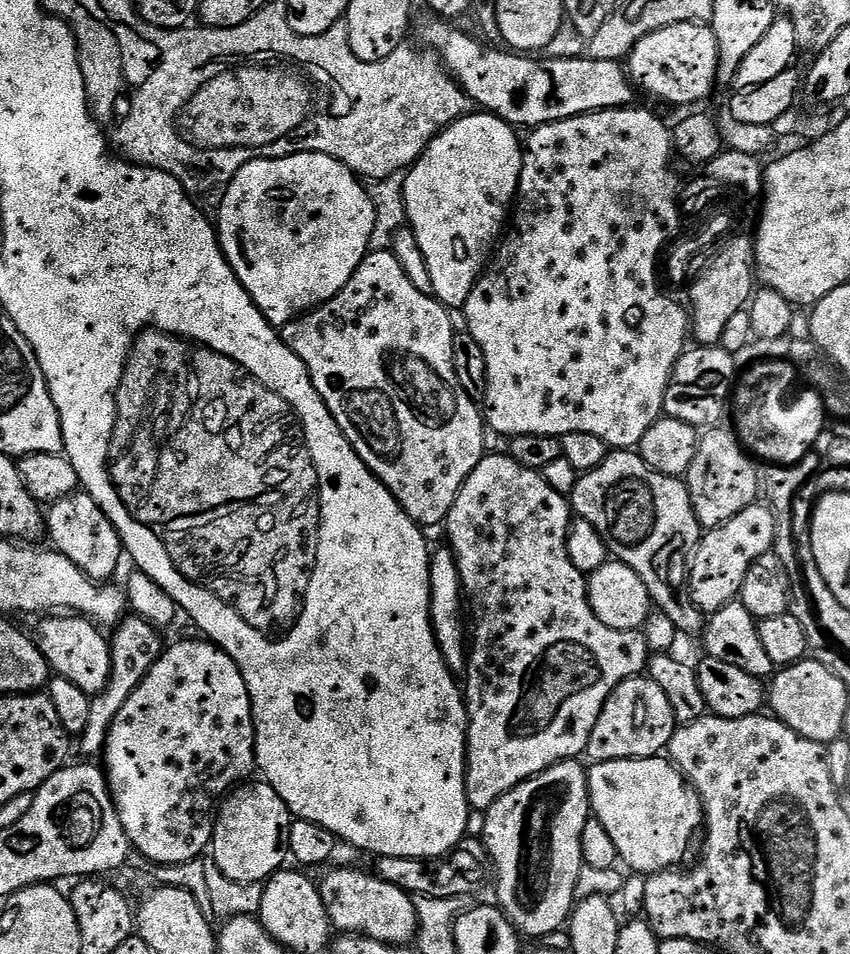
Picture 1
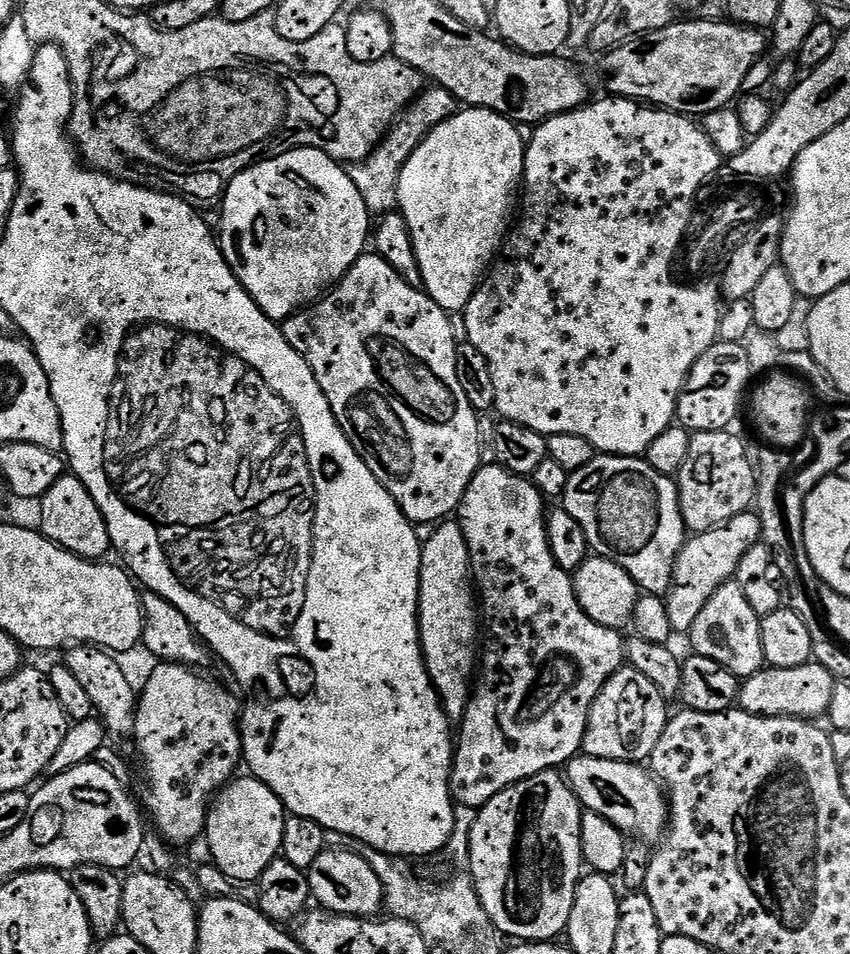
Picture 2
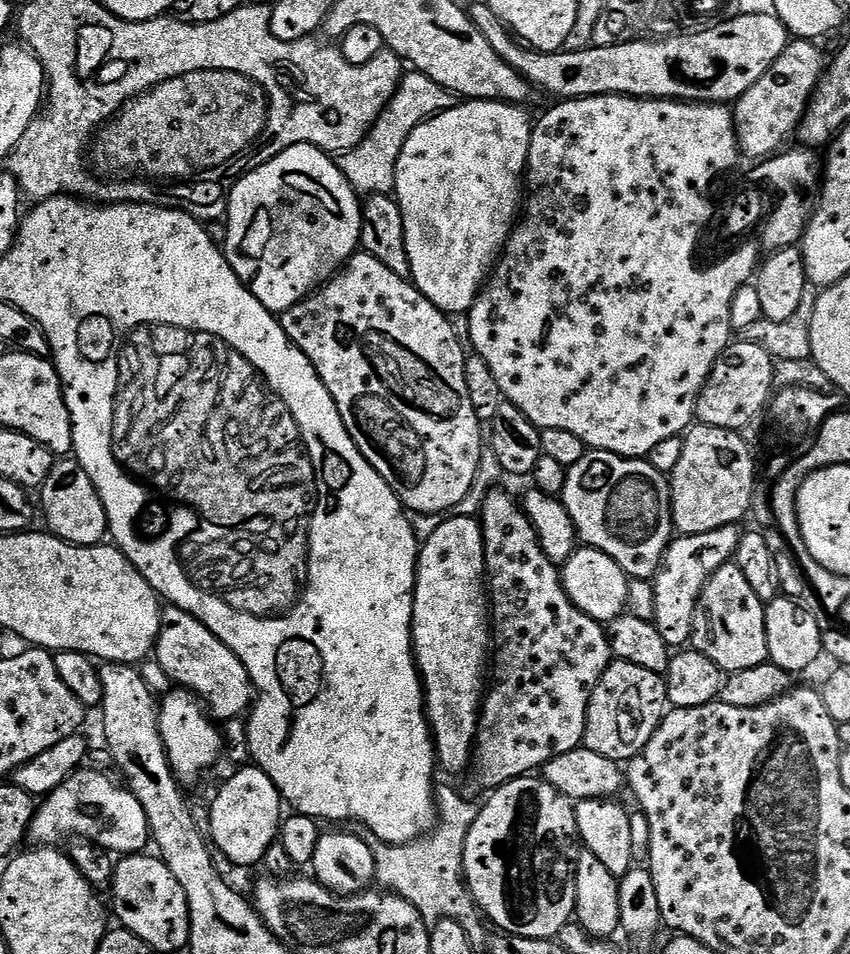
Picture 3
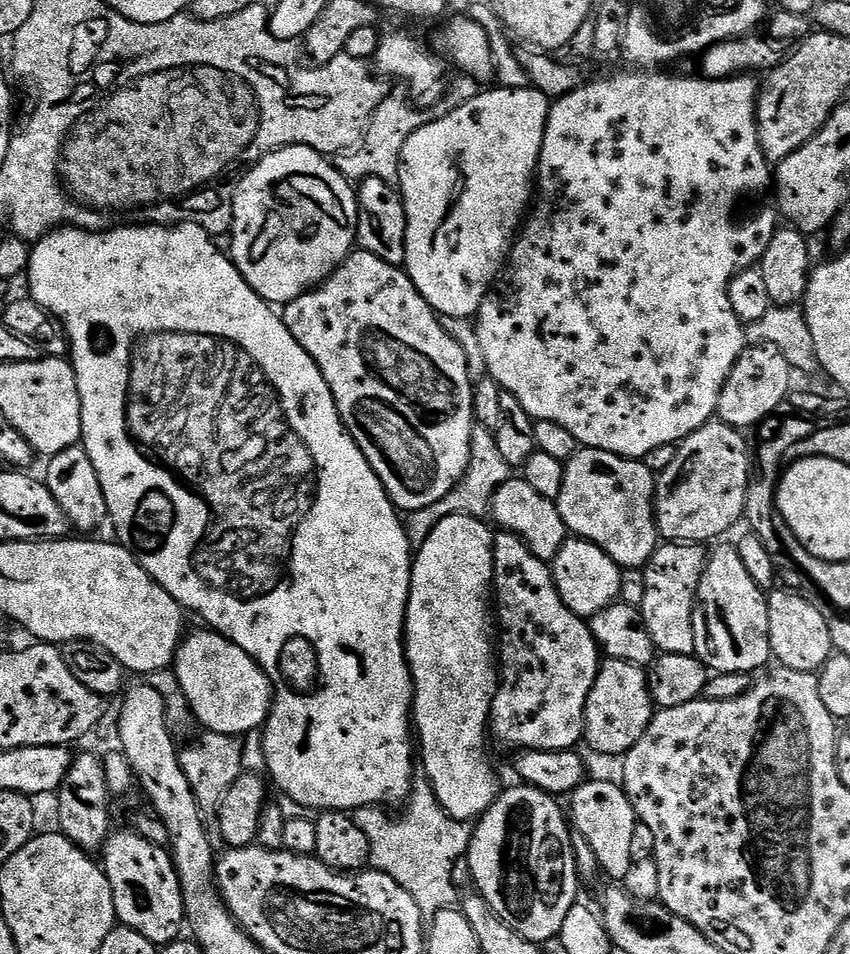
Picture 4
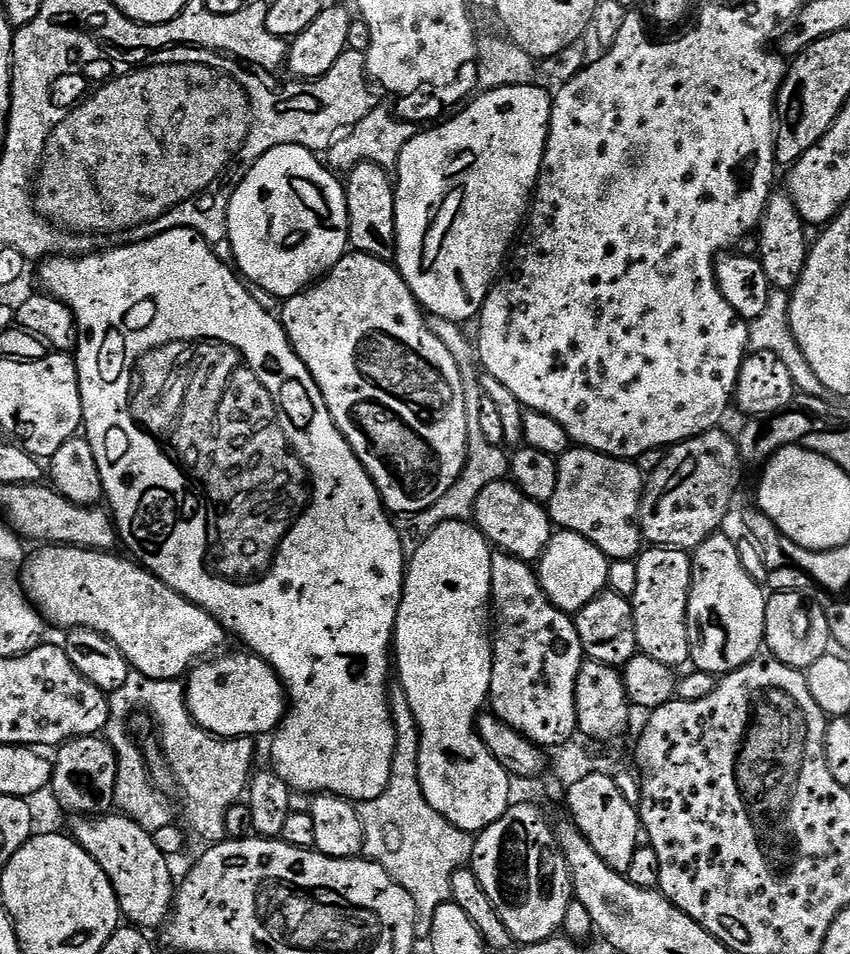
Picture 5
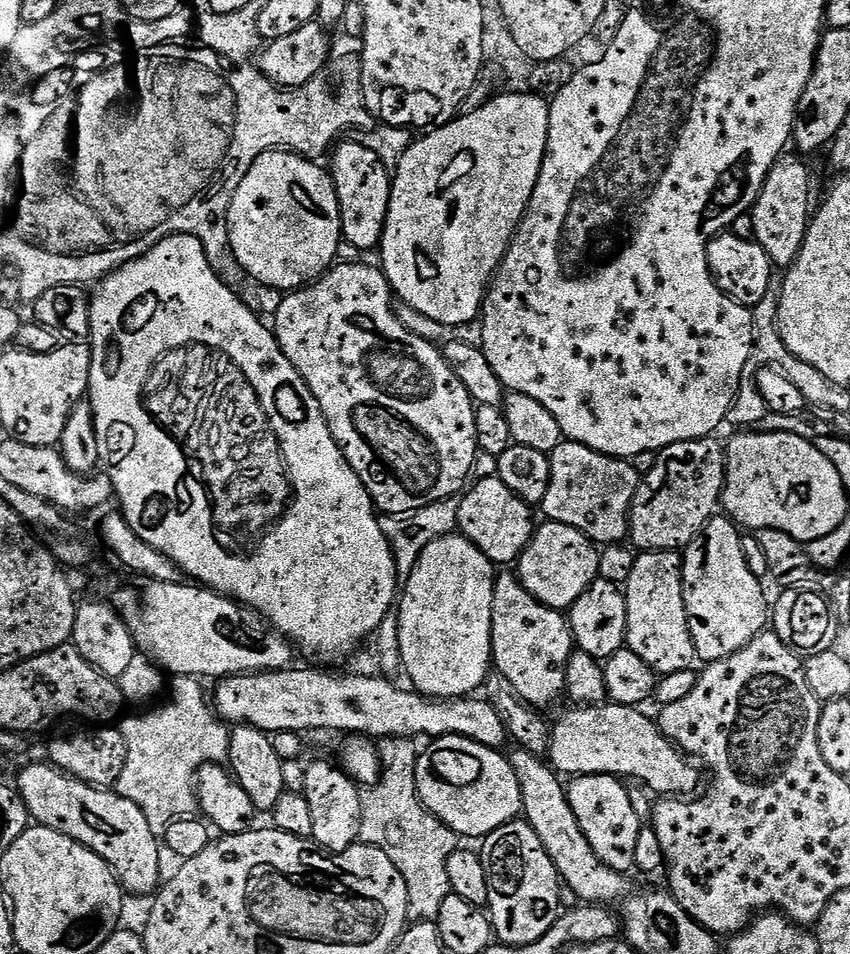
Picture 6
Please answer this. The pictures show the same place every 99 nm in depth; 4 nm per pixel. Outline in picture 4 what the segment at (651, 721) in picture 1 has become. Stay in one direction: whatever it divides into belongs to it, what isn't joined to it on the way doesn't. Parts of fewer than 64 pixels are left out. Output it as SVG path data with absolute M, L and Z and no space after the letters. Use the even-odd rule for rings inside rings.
M608 658L600 665L594 686L584 707L584 740L604 756L623 757L646 734L654 715L652 696L648 692L645 669L631 664L628 658Z

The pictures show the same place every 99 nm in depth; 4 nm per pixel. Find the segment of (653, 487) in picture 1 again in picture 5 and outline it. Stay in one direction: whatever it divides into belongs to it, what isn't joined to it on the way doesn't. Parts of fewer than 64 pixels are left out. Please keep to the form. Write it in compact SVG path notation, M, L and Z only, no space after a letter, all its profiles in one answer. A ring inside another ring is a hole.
M573 447L558 460L558 490L548 503L547 510L557 529L577 532L586 537L598 550L602 550L609 561L632 560L642 551L642 533L640 531L641 501L646 491L646 476L630 460L619 460L591 448Z

